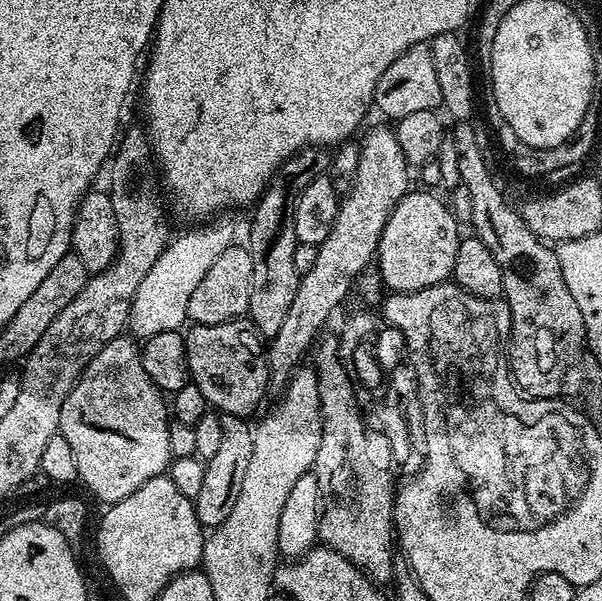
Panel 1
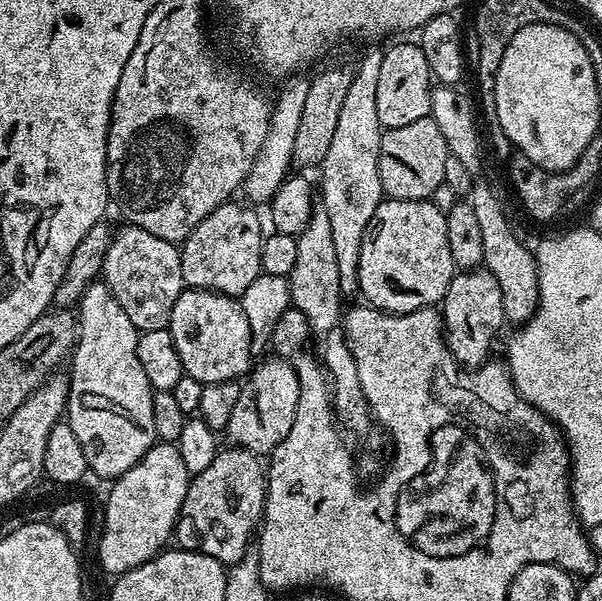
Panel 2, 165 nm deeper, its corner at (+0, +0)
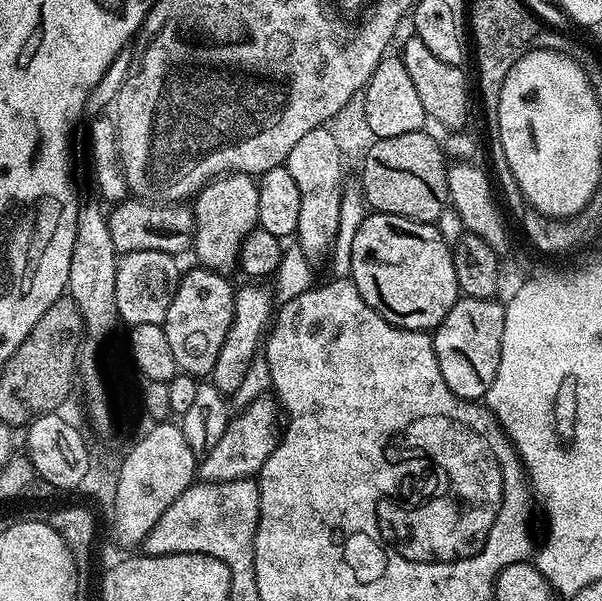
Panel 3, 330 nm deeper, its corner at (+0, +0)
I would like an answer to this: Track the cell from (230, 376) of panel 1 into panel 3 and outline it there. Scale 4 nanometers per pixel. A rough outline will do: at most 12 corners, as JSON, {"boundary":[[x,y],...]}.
{"boundary":[[181,275],[163,326],[177,369],[204,378],[234,318],[227,275]]}

